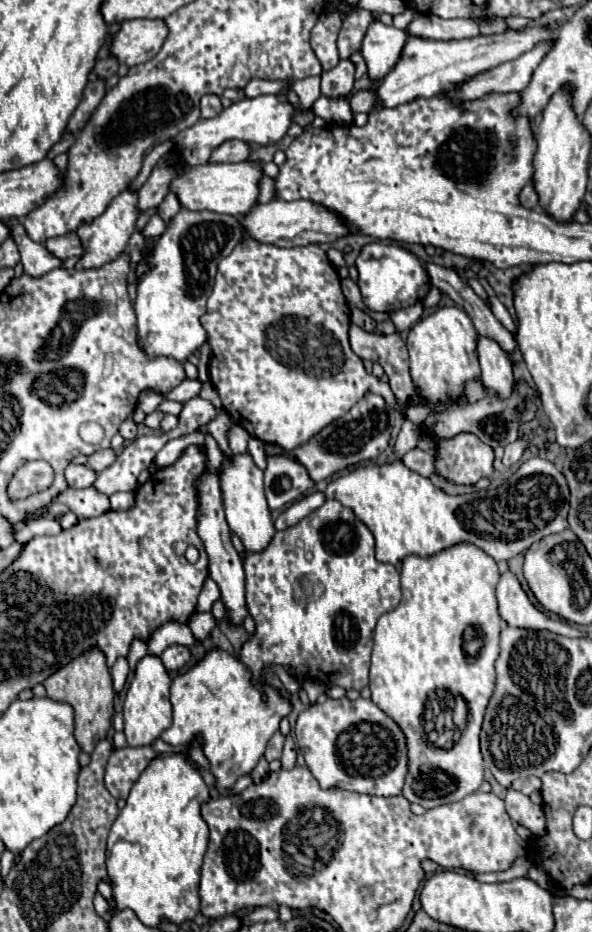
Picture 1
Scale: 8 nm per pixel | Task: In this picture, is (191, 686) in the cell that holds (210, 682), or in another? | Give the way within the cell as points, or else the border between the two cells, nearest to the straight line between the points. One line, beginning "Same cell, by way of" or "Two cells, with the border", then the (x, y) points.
Same cell, by way of (197, 676)

